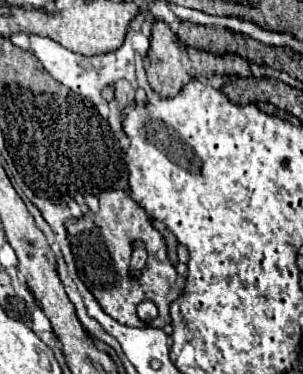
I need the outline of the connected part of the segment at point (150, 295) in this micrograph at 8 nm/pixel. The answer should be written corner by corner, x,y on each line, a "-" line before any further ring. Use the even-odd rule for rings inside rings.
103,189
97,195
97,199
99,199
99,211
85,213
77,219
65,221
65,229
67,229
69,243
71,243
79,279
93,293
101,309
107,315
111,315
115,321
129,325
129,327
145,327
145,325
165,327
167,323
171,323
169,305
181,295
185,287
185,277
177,275
175,267
169,263
167,245
161,233
153,227
147,213
137,203
133,203
133,199
125,191
-
135,239
141,239
149,253
147,265
139,275
129,273
131,245
-
145,299
153,301
159,309
157,319
151,323
143,323
135,313
137,305

